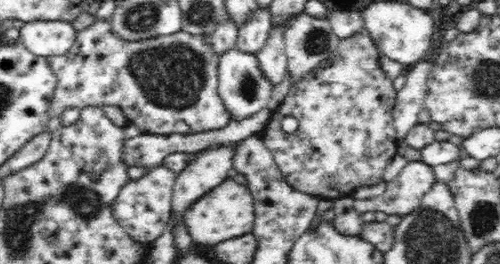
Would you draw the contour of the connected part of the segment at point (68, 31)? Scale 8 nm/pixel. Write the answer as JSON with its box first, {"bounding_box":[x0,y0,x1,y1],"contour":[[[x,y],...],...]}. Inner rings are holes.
{"bounding_box":[18,20,77,57],"contour":[[[37,20],[25,22],[19,30],[18,42],[25,45],[33,55],[48,57],[63,55],[76,42],[77,31],[72,27],[72,23],[63,20]]]}

